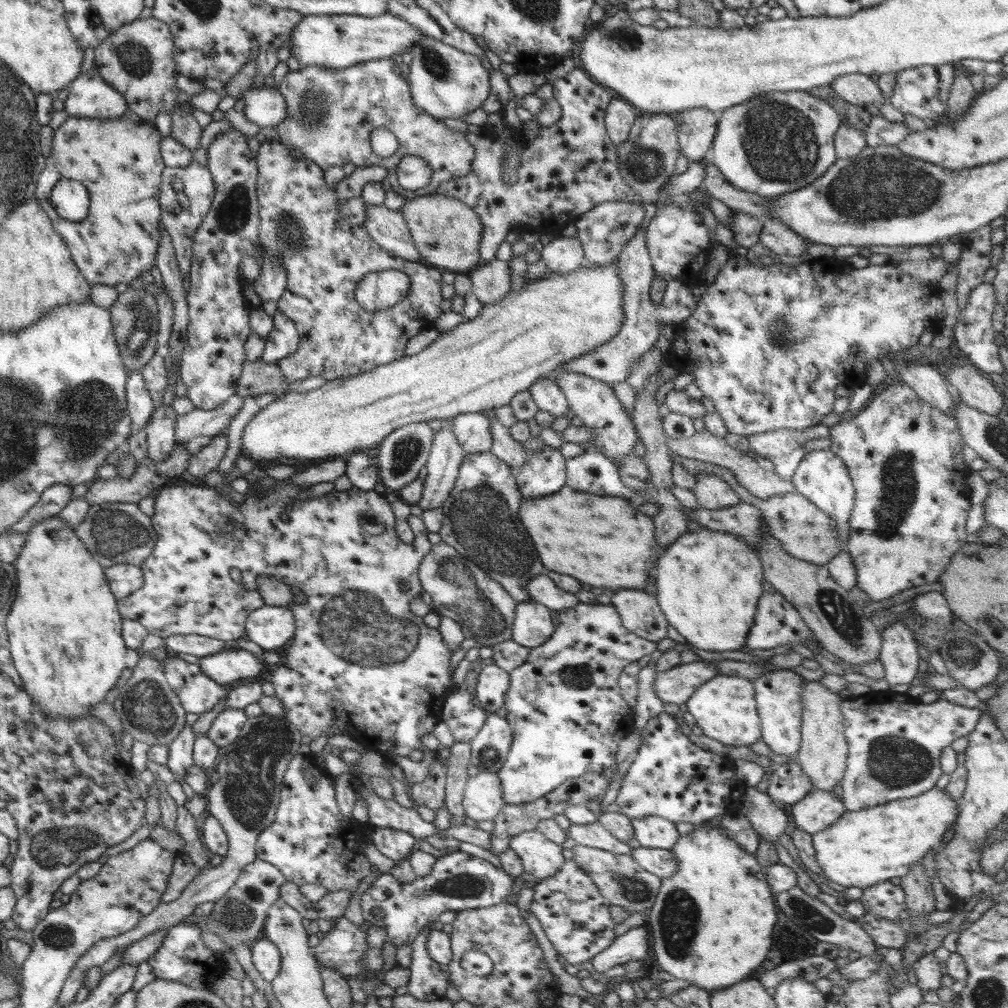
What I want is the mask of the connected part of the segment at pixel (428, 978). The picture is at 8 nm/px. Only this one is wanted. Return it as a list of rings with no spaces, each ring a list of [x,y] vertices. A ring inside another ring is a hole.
[[[431,924],[424,927],[409,944],[412,947],[411,975],[407,990],[418,1000],[440,1000],[446,997],[448,979],[440,965],[430,958],[427,940]]]

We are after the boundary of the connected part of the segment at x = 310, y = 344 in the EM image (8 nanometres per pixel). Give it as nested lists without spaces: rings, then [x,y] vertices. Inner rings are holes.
[[[267,139],[260,145],[256,160],[261,255],[267,254],[270,258],[281,260],[286,269],[286,292],[276,306],[277,310],[294,321],[299,334],[298,350],[276,362],[285,381],[292,383],[309,376],[322,376],[328,381],[344,379],[404,357],[408,340],[424,329],[433,329],[442,315],[441,270],[422,262],[396,258],[374,242],[362,225],[351,228],[338,211],[340,203],[360,197],[366,184],[381,183],[388,171],[380,166],[356,167],[351,176],[345,176],[332,189],[326,185],[324,172],[314,162],[294,158],[282,142]],[[383,270],[399,270],[407,274],[411,282],[410,290],[398,304],[386,310],[368,312],[354,300],[354,291],[366,274]]]

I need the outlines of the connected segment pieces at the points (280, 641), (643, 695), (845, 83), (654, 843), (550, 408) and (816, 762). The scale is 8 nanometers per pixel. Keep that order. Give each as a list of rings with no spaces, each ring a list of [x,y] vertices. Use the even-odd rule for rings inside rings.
[[[264,605],[253,610],[248,615],[245,622],[245,635],[262,650],[279,650],[295,634],[295,618],[293,612],[288,607]]]
[[[652,661],[646,668],[641,668],[638,674],[638,702],[634,711],[635,728],[643,729],[650,718],[659,717],[664,711],[664,702],[654,689],[656,682],[656,662]]]
[[[845,74],[835,78],[830,85],[842,100],[856,106],[866,107],[884,102],[877,82],[870,79],[870,75]]]
[[[659,816],[635,818],[631,825],[641,847],[671,850],[680,836],[674,821]]]
[[[547,375],[536,380],[529,391],[536,406],[544,412],[553,414],[556,421],[570,411],[562,389],[556,384],[556,381],[547,378]]]
[[[802,678],[800,692],[802,742],[800,750],[795,754],[795,760],[816,790],[832,792],[834,787],[842,781],[849,756],[849,746],[844,736],[844,718],[840,711],[840,702],[843,700],[838,693],[832,693],[822,683],[810,682],[804,678]]]

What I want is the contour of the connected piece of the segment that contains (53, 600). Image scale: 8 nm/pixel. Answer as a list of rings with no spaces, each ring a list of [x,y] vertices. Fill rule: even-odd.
[[[58,515],[42,519],[29,528],[27,541],[23,544],[21,553],[13,562],[13,565],[17,570],[17,595],[13,599],[4,625],[8,631],[9,652],[12,657],[12,664],[14,664],[23,682],[22,689],[28,693],[29,698],[32,698],[32,702],[38,706],[38,710],[42,714],[50,716],[50,718],[82,718],[83,716],[90,715],[94,705],[104,703],[106,695],[115,688],[123,670],[126,669],[125,658],[127,647],[121,632],[124,618],[118,610],[117,598],[110,590],[103,566],[100,566],[94,560],[86,545],[83,545],[82,540],[76,536],[75,528],[73,529],[70,525],[67,525]]]

